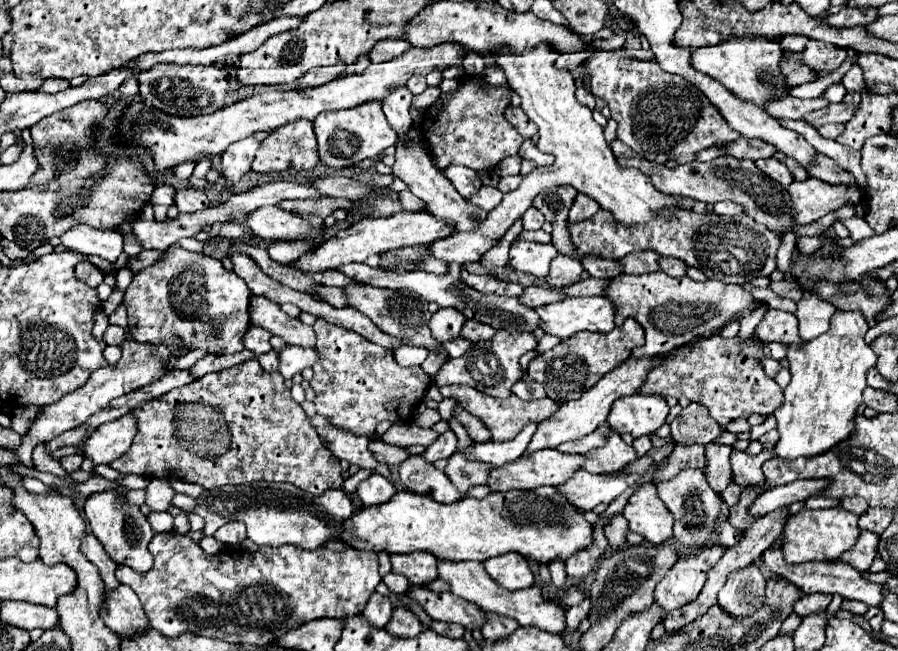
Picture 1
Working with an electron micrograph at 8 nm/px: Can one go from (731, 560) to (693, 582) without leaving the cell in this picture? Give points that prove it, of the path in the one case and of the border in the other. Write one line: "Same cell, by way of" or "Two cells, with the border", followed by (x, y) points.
Two cells, with the border (662, 619), (665, 619), (671, 612), (690, 604), (699, 596), (707, 579), (707, 572), (721, 559), (726, 549)

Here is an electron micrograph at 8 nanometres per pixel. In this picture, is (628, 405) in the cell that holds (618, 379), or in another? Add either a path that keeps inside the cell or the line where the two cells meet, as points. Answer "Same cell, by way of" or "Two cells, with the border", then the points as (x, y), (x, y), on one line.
Two cells, with the border (607, 421), (607, 416), (611, 411), (613, 402), (615, 402), (617, 398), (623, 396), (630, 396), (638, 393)

